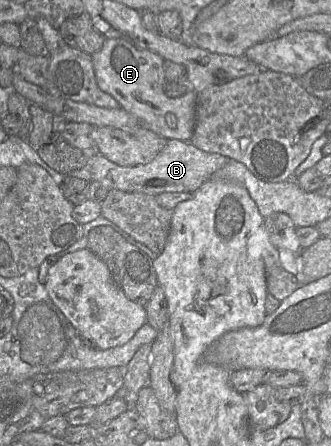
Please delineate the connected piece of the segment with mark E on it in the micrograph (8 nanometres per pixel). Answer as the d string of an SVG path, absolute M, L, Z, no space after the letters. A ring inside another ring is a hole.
M106 39L100 51L92 55L92 63L98 87L114 97L120 107L136 116L141 125L152 130L167 140L189 142L192 138L196 122L197 93L189 89L184 95L176 98L168 97L164 92L165 71L164 59L150 51L139 50L124 39Z

